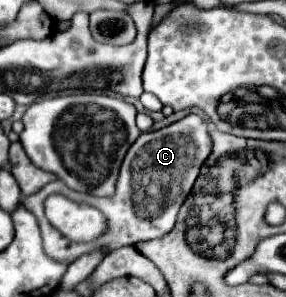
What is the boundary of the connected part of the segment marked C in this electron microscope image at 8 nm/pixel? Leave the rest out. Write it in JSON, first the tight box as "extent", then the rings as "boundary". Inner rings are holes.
{"extent":[25,113,213,263],"boundary":[[[191,113],[191,115],[183,117],[181,121],[167,125],[159,131],[147,131],[147,133],[139,135],[139,139],[129,147],[129,151],[125,155],[125,161],[121,165],[121,173],[117,179],[117,191],[113,197],[91,197],[91,195],[75,193],[75,191],[67,189],[67,185],[59,179],[53,183],[47,183],[41,191],[37,191],[35,195],[29,195],[25,199],[25,207],[29,207],[29,211],[33,211],[33,215],[39,221],[45,253],[57,261],[71,263],[77,257],[81,257],[93,249],[99,249],[99,247],[113,251],[123,245],[135,245],[139,241],[163,237],[165,233],[169,233],[173,229],[179,207],[183,205],[195,179],[199,177],[199,171],[201,171],[205,159],[211,155],[211,147],[213,147],[213,141],[209,135],[207,121],[201,115]],[[53,193],[65,195],[77,203],[89,203],[91,207],[97,207],[107,217],[107,223],[109,223],[105,235],[101,235],[101,239],[95,239],[89,243],[73,243],[73,241],[65,239],[65,235],[61,235],[55,227],[51,227],[47,223],[45,213],[43,213],[43,203]]]}

